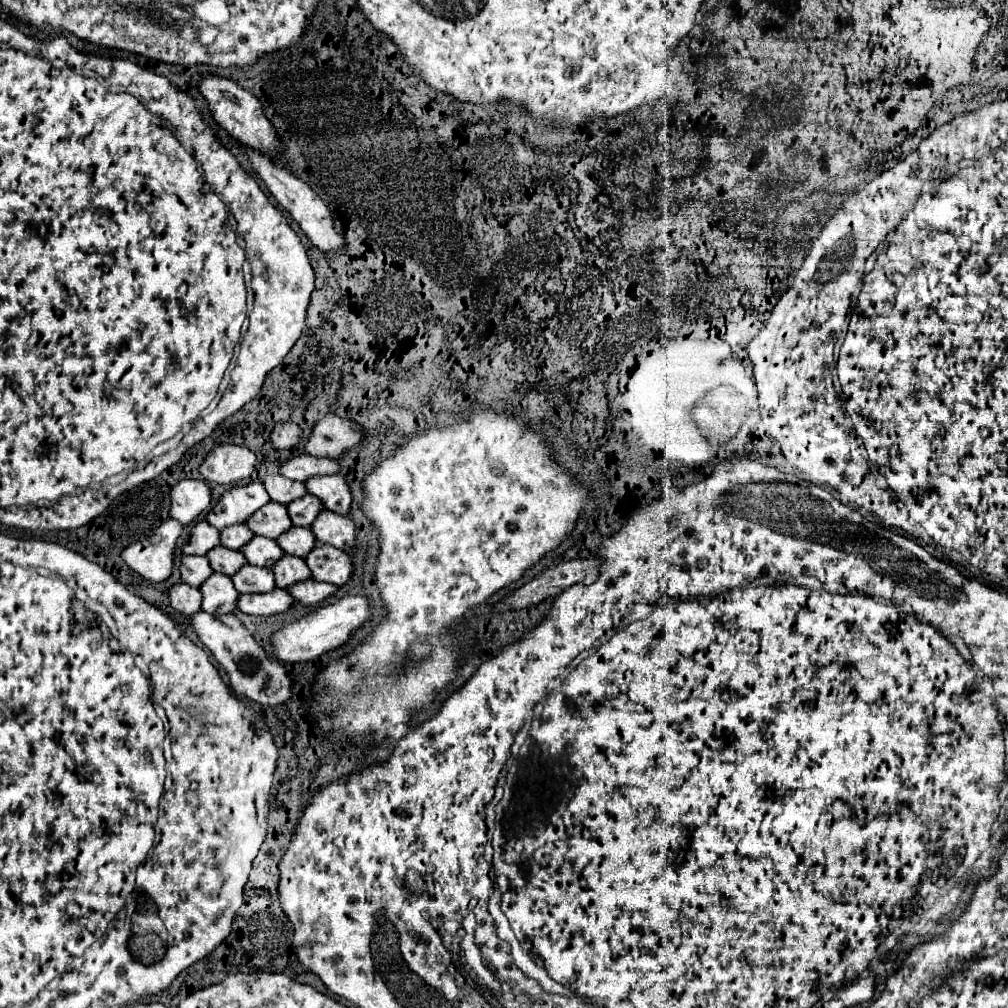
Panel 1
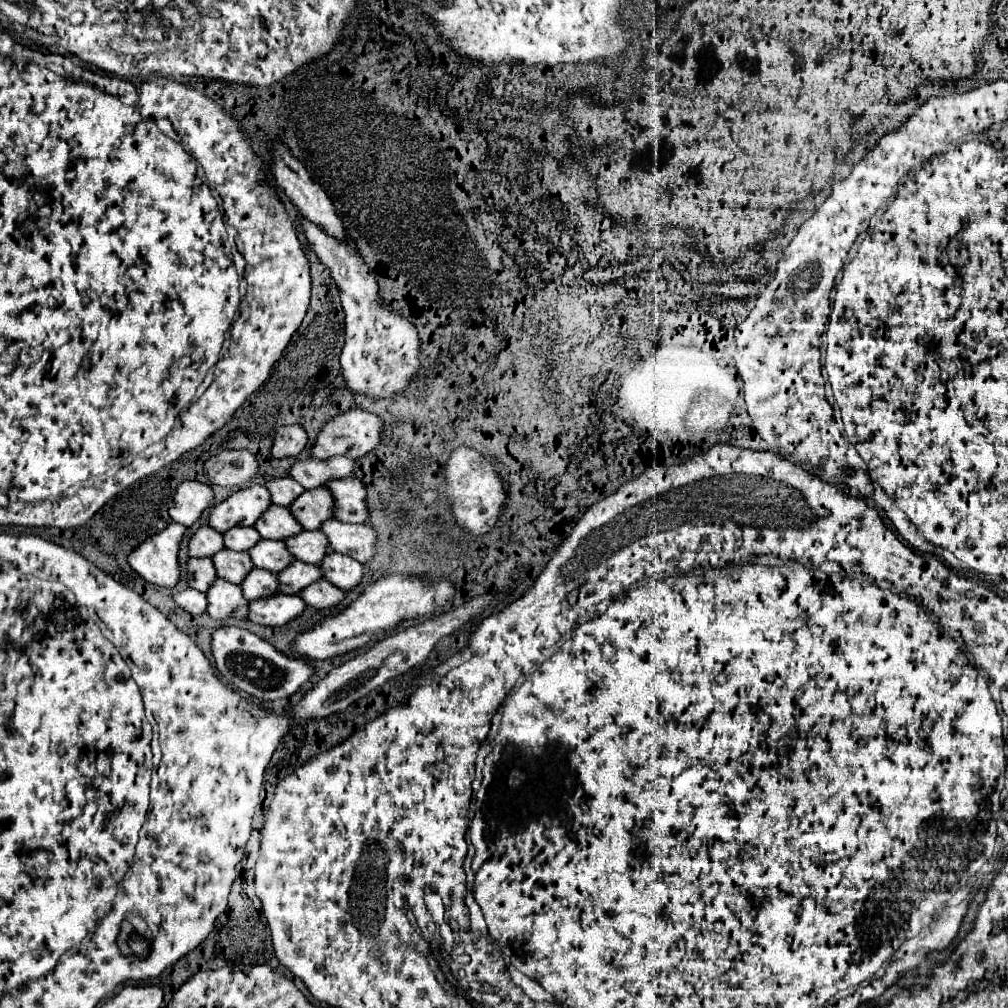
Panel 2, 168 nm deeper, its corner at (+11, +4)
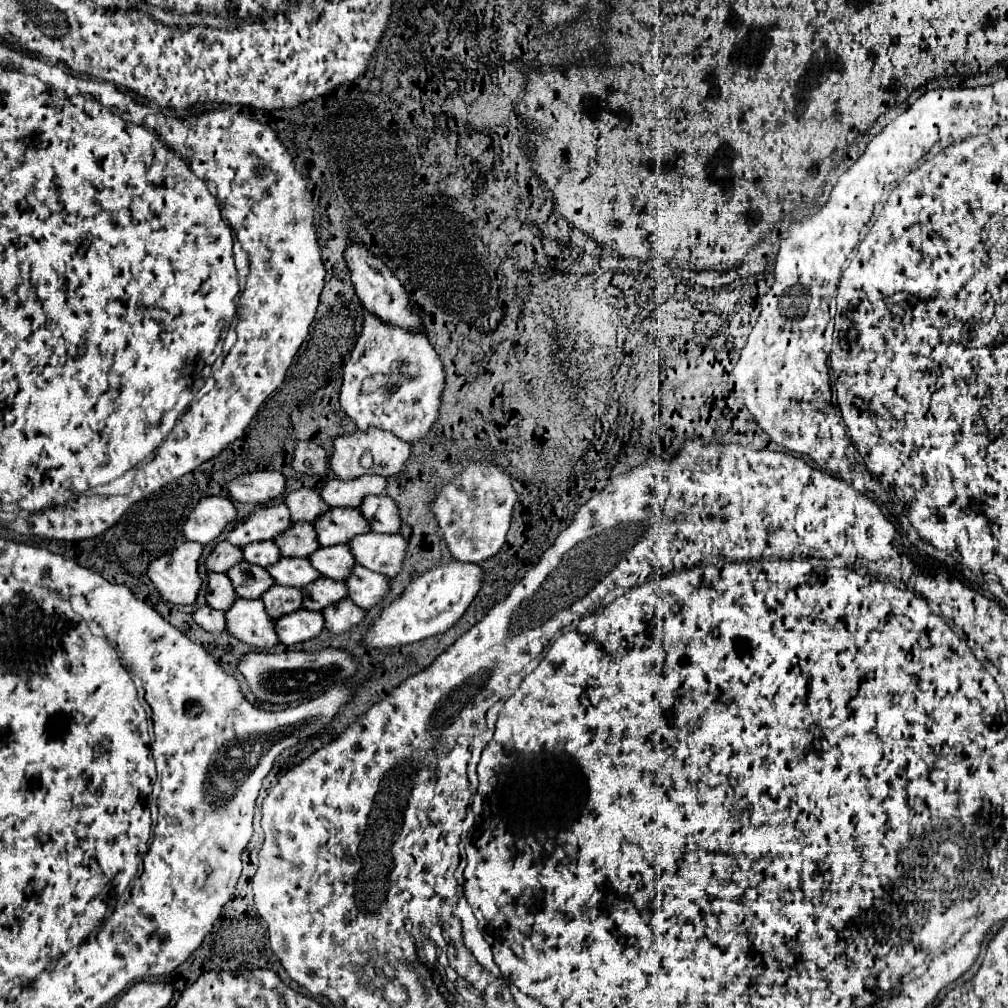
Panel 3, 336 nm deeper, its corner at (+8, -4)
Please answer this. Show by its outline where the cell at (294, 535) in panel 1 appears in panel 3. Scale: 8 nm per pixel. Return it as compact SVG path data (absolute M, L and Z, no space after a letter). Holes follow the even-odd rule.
M336 545L336 547L320 547L316 555L312 555L310 563L324 575L334 581L344 581L352 575L352 569L356 565L356 559L348 545Z

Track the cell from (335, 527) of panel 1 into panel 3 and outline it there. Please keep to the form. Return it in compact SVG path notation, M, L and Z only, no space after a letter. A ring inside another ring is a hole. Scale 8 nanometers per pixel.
M370 531L368 535L352 539L350 547L358 565L394 579L402 571L408 543L400 539L400 535L382 535Z

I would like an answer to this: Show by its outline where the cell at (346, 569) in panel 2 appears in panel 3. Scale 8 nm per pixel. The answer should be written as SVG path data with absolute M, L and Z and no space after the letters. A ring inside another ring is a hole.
M362 565L354 567L354 573L346 579L346 583L350 599L362 609L372 609L374 605L378 605L390 589L390 579L386 575L374 573Z

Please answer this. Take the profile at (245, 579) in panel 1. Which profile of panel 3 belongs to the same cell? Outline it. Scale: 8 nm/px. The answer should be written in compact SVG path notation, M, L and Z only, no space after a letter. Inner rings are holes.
M274 585L262 597L268 615L272 615L274 619L280 619L288 613L294 613L294 611L302 609L302 599L304 599L304 595L302 595L300 589L280 587L280 585Z

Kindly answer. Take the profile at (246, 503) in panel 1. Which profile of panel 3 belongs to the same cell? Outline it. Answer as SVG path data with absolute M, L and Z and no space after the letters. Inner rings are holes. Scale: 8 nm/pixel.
M284 503L258 507L228 533L228 541L236 547L246 547L256 541L274 541L278 535L286 533L290 525L290 511Z

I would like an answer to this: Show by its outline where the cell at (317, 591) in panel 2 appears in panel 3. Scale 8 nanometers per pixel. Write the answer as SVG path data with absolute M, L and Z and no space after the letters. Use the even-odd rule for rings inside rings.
M344 599L344 603L336 603L336 607L326 607L322 613L328 623L326 629L334 635L342 635L350 631L352 627L360 625L366 617L366 611L354 605L354 601L350 599Z

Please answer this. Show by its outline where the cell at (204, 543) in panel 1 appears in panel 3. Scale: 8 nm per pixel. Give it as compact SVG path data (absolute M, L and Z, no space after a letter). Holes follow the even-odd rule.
M222 541L208 555L206 567L208 567L208 571L214 571L214 573L226 573L230 567L238 565L240 561L242 561L242 549L228 541Z

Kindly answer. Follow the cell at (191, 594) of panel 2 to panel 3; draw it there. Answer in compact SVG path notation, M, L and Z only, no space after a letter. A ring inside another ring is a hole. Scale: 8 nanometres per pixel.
M202 607L202 609L198 609L196 613L194 613L194 621L202 627L202 629L206 629L206 631L210 631L210 633L224 633L226 629L226 617L224 617L226 613L224 611L216 611L216 609L212 609L212 607Z

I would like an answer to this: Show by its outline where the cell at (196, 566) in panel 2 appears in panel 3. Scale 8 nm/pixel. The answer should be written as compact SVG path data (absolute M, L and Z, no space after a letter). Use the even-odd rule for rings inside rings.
M210 573L208 575L206 601L210 607L220 609L220 611L228 611L232 607L232 603L236 601L236 591L226 573Z

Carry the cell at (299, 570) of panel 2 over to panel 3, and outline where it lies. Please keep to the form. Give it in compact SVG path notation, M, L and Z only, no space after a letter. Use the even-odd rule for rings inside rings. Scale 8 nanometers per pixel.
M318 579L316 583L312 583L312 587L306 587L306 599L304 599L304 607L310 611L322 611L328 605L334 605L342 599L348 597L348 587L344 581L334 581L334 579Z

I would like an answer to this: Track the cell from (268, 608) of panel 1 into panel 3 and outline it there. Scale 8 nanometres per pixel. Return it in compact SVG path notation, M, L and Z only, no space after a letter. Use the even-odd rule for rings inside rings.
M308 609L294 611L292 615L286 615L284 619L276 619L276 633L280 635L280 641L284 645L296 645L308 639L314 639L322 633L326 627L324 615Z

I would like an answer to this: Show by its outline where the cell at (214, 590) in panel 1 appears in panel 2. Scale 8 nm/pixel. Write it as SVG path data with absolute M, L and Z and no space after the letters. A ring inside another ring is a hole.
M215 579L215 583L209 587L207 595L207 613L213 619L229 619L237 617L243 619L245 607L249 601L241 595L241 587L235 583L229 583L225 579Z

